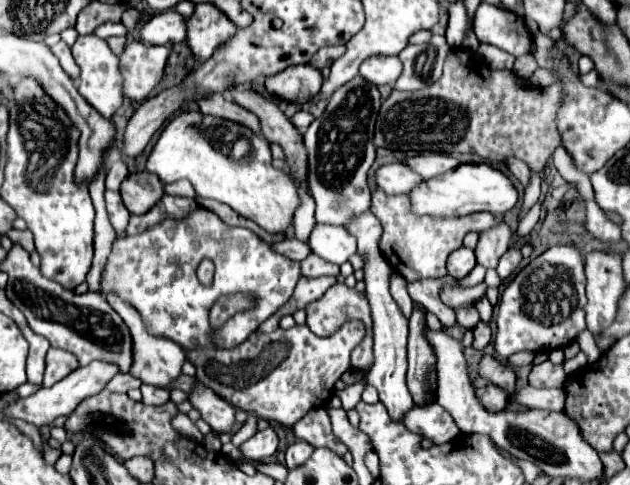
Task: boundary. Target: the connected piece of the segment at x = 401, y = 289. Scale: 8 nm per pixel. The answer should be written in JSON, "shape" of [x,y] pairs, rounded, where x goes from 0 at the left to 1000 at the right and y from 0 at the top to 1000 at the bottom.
{"shape":[[[622,563],[622,567],[619,567],[619,604],[622,604],[625,621],[635,629],[638,645],[641,645],[644,654],[651,654],[651,645],[654,645],[654,616],[651,616],[651,608],[648,608],[644,579],[638,575],[635,563]]]}

